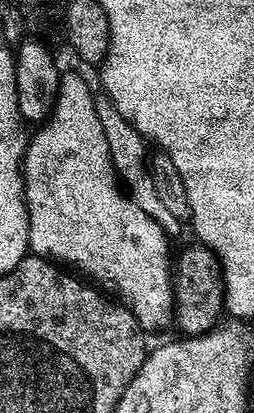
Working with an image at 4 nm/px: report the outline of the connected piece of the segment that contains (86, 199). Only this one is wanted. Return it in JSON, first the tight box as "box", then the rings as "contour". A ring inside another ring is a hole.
{"box":[24,71,174,333],"contour":[[[65,71],[60,78],[52,113],[48,115],[47,120],[37,127],[40,128],[37,132],[31,133],[28,149],[24,152],[24,201],[28,207],[28,247],[33,256],[43,256],[53,262],[59,262],[61,265],[71,266],[73,269],[81,268],[85,272],[85,274],[83,273],[85,277],[93,276],[97,280],[93,281],[101,289],[107,290],[119,303],[130,309],[141,329],[147,330],[149,333],[151,333],[150,331],[156,332],[159,328],[166,327],[168,323],[171,325],[174,320],[174,276],[170,271],[170,256],[168,260],[170,237],[164,231],[162,225],[149,214],[142,212],[141,207],[133,202],[127,191],[122,187],[121,179],[116,175],[115,166],[112,164],[110,150],[107,148],[105,131],[102,130],[102,123],[98,120],[95,96],[94,88],[91,88],[78,73]]]}

